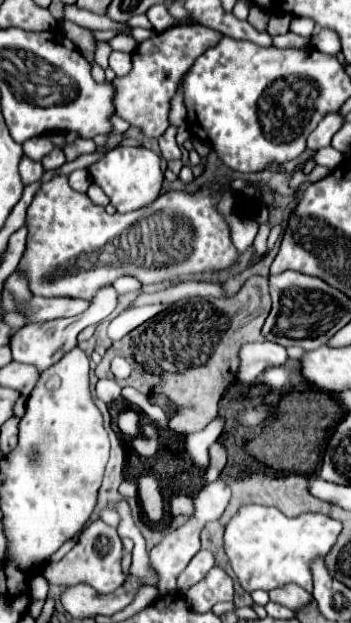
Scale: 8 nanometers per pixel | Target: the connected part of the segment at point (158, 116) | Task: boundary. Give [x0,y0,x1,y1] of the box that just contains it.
[114,24,220,136]

